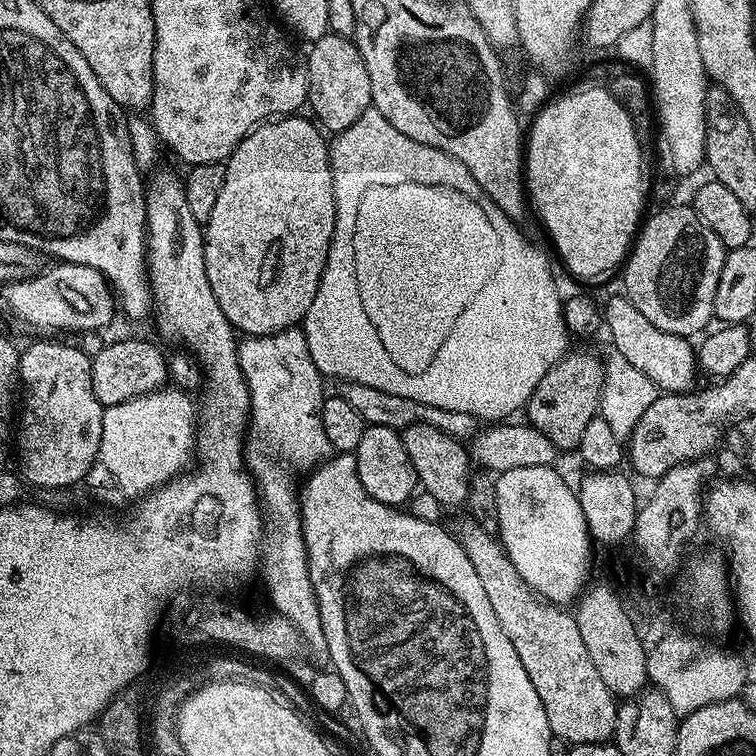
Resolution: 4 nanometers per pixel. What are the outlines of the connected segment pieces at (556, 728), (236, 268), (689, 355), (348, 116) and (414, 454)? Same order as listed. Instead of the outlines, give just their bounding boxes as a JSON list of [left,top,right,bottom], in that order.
[[450,518,617,745],[203,114,336,336],[602,294,698,394],[306,35,372,134],[400,424,470,508]]

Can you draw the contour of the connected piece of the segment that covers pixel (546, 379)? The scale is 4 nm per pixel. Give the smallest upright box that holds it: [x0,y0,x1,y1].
[526,351,604,450]

